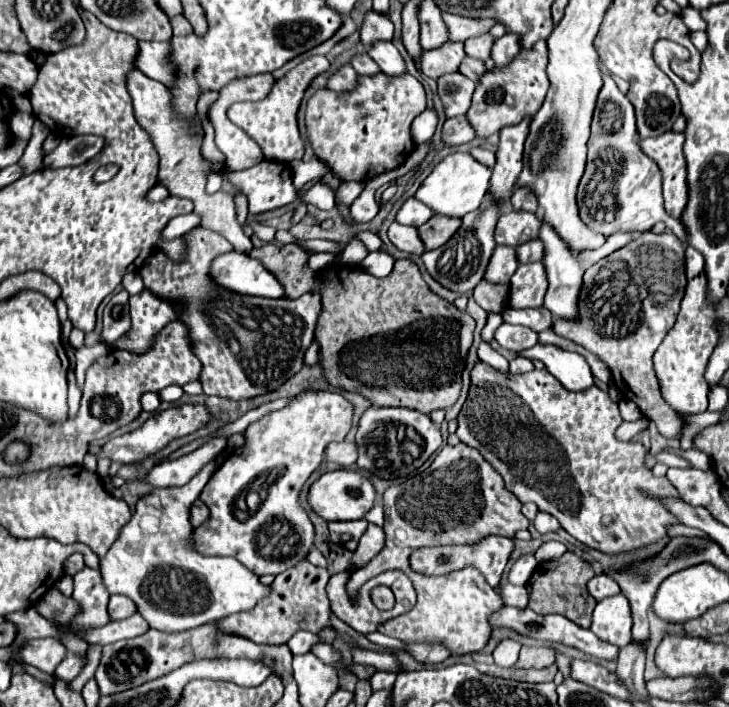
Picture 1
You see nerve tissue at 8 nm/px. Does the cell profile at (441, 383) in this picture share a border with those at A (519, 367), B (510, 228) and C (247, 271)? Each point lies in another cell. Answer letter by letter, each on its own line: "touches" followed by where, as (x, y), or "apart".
A: apart
B: apart
C: touches (269, 271)

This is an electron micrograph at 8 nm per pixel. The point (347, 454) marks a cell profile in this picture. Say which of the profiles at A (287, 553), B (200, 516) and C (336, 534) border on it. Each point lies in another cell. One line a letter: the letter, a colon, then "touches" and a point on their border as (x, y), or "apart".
A: touches (327, 445)
B: apart
C: apart

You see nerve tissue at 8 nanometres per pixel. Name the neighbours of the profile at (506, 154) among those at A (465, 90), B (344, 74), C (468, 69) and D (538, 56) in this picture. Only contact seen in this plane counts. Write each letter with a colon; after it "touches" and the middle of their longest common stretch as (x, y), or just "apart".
A: apart
B: apart
C: apart
D: touches (513, 124)

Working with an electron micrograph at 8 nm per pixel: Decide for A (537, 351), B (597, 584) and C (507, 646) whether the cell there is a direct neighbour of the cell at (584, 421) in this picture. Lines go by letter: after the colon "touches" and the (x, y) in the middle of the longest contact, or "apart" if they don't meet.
A: touches (564, 386)
B: apart
C: apart

